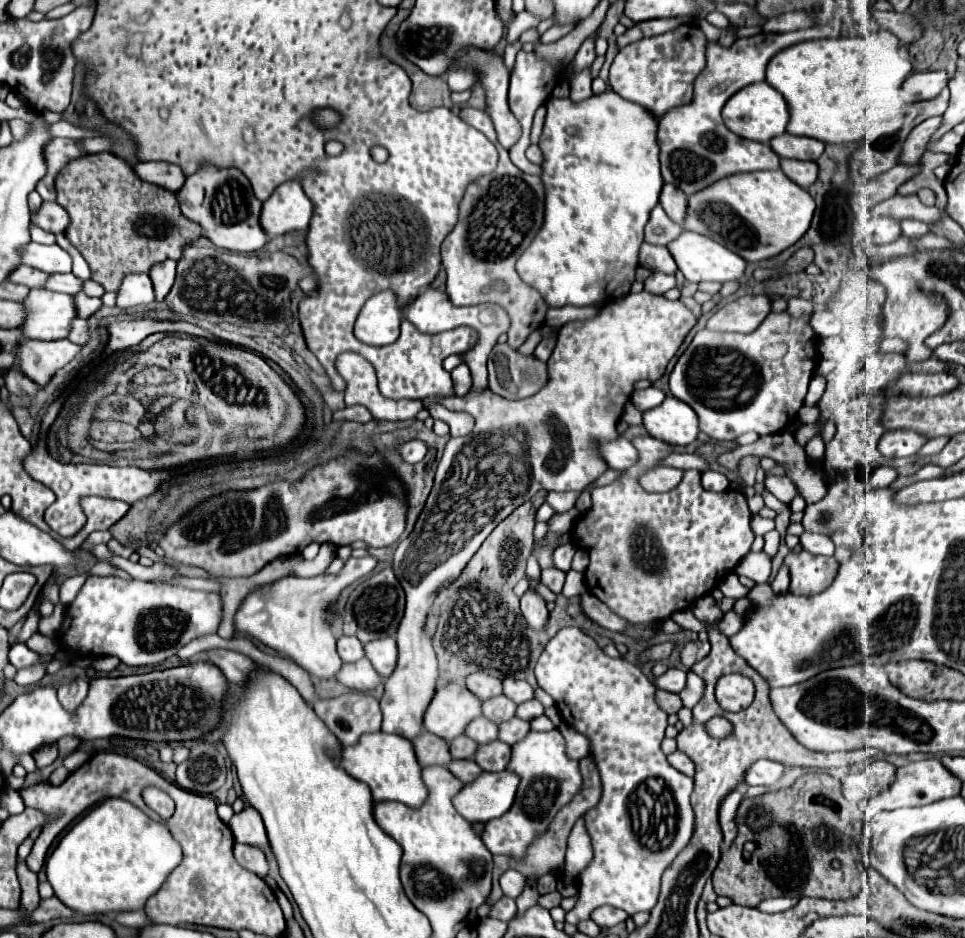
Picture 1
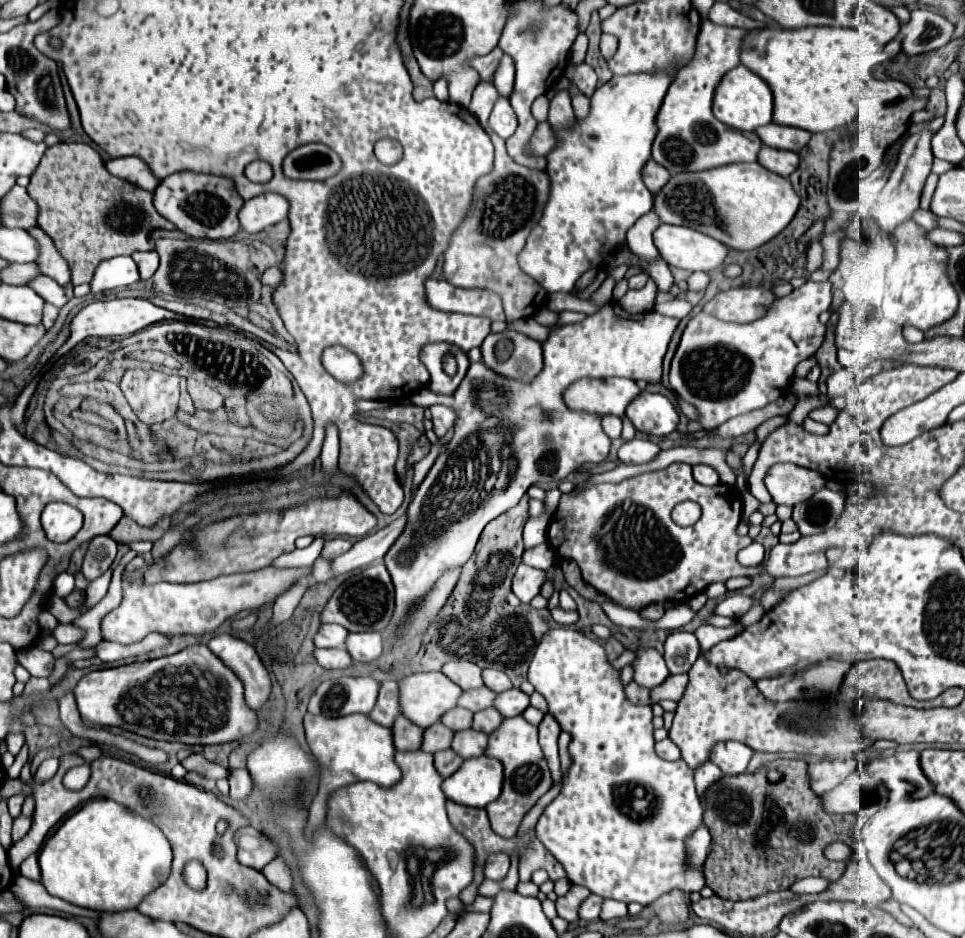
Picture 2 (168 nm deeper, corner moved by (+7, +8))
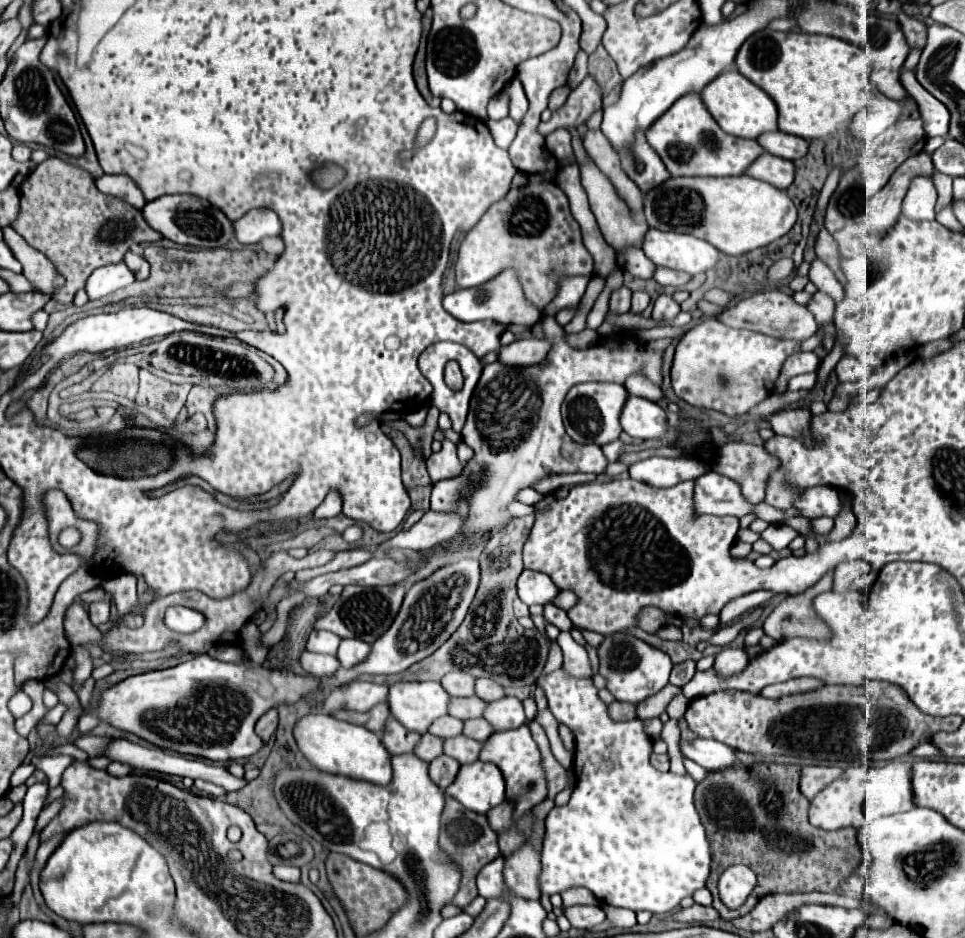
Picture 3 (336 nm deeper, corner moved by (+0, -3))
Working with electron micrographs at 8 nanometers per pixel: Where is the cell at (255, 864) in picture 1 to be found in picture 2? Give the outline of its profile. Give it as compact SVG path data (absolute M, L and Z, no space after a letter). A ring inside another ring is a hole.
M241 828L235 834L235 842L239 848L237 860L257 870L261 870L267 862L271 862L279 854L279 846L255 828Z

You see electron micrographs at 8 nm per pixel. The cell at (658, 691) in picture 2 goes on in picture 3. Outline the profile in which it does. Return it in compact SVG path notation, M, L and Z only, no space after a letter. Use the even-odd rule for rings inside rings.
M666 685L660 693L656 693L656 695L648 697L648 699L644 699L642 703L638 703L638 717L640 717L640 719L660 717L660 715L666 711L668 703L670 703L676 695L680 695L680 693L682 693L680 687L676 687L676 685Z

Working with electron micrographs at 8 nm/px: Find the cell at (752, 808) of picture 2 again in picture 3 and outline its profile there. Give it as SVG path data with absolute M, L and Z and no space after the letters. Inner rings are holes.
M760 763L752 769L744 771L724 769L714 771L708 775L706 781L698 783L696 787L696 809L702 817L706 827L708 839L712 843L712 873L706 883L710 893L714 895L712 907L722 915L722 919L736 919L746 915L754 909L754 905L766 897L768 893L810 893L810 891L834 891L846 877L856 873L862 851L858 841L858 829L838 829L838 831L824 831L812 827L808 821L808 799L800 793L800 767L798 765L776 765L776 763ZM742 863L750 867L758 875L758 883L746 903L738 909L728 909L718 897L718 879L730 865Z

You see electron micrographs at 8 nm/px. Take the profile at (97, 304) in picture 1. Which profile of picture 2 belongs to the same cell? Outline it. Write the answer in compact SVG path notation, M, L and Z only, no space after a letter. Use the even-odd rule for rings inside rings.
M37 276L37 278L33 278L29 282L29 288L33 288L45 302L49 302L49 304L53 304L57 308L65 306L65 302L67 302L67 298L63 294L63 288L55 280L51 280L49 276Z

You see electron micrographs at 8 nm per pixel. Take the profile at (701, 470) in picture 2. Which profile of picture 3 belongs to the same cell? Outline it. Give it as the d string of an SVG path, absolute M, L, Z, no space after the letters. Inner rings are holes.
M710 471L706 475L700 475L696 479L694 487L694 503L696 503L696 513L708 513L708 515L734 515L742 517L746 513L756 513L758 519L764 519L768 523L780 523L786 517L798 515L798 511L788 509L788 511L778 511L770 505L758 503L750 505L742 493L736 481Z

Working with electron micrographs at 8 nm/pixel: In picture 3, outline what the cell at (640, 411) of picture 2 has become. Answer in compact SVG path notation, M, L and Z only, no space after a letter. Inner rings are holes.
M628 397L622 417L620 417L622 429L634 437L634 439L660 439L668 431L668 419L666 411L642 397Z

